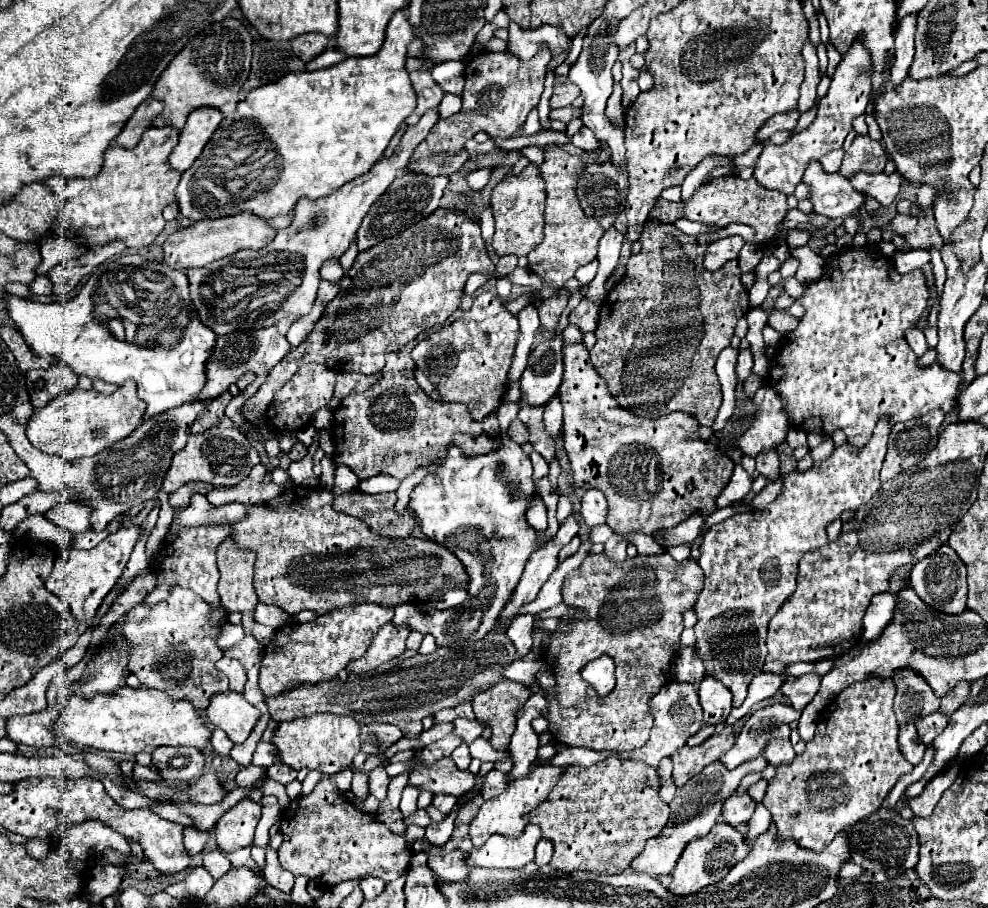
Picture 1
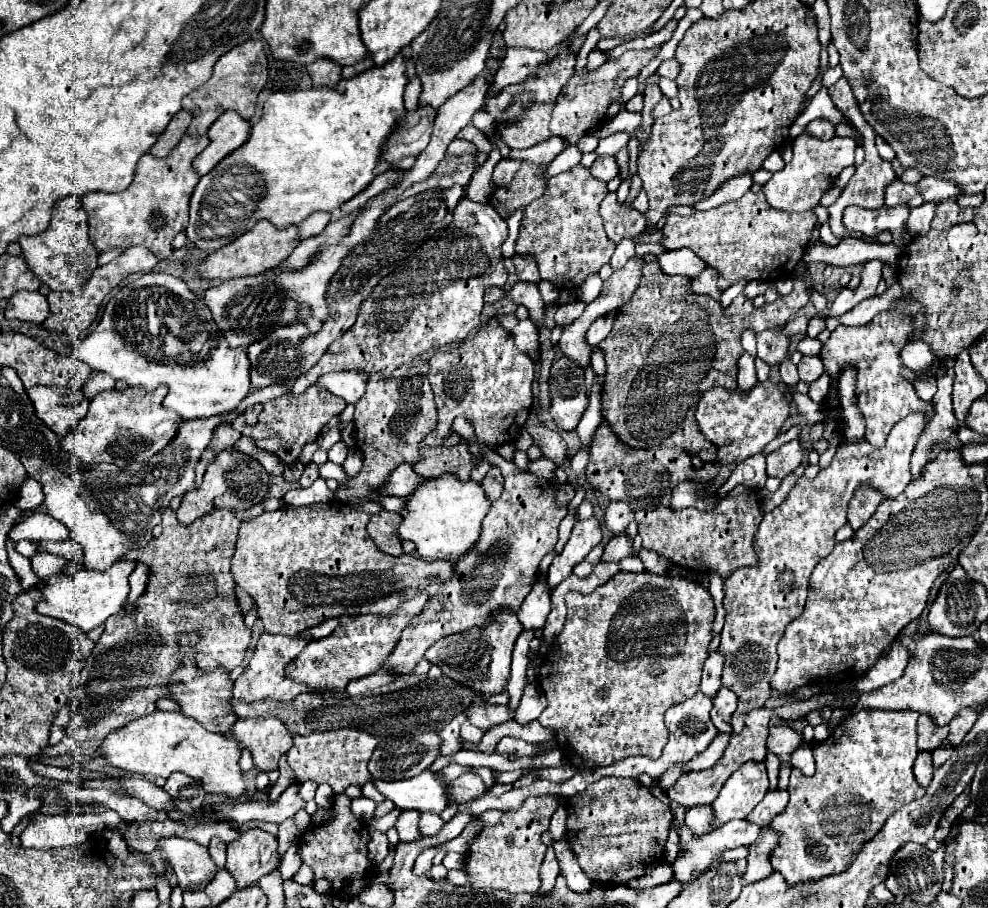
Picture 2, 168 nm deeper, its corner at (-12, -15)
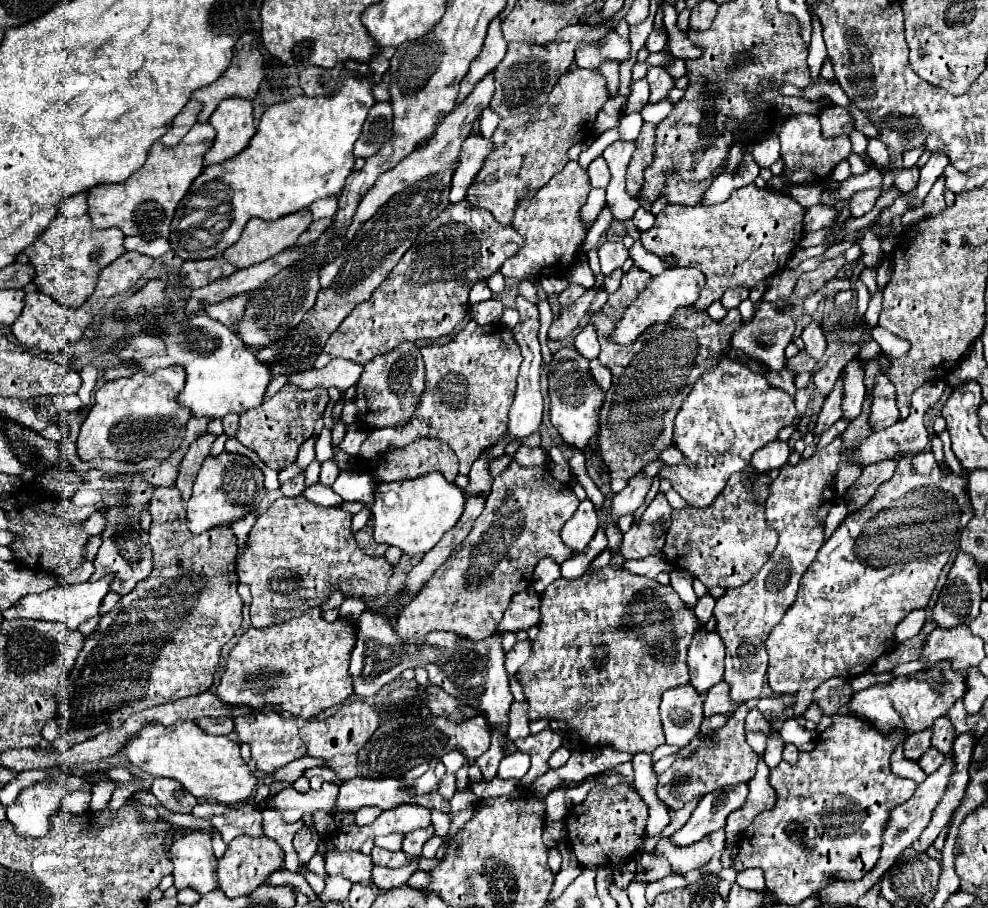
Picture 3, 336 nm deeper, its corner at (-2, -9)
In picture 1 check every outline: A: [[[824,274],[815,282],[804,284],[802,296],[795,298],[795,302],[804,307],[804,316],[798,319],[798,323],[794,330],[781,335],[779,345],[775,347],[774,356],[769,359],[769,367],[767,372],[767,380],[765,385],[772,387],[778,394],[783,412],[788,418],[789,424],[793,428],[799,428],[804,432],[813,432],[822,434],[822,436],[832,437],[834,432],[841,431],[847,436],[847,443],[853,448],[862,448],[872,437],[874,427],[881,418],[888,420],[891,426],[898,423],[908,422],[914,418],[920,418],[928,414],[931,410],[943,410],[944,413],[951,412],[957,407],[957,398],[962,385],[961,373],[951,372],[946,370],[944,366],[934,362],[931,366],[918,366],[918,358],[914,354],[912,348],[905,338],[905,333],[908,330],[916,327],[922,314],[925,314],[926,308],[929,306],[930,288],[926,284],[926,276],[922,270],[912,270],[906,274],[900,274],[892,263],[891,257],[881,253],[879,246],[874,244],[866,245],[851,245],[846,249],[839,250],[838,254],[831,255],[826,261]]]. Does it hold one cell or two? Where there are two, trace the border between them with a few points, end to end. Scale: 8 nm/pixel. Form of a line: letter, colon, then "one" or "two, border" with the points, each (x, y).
A: one

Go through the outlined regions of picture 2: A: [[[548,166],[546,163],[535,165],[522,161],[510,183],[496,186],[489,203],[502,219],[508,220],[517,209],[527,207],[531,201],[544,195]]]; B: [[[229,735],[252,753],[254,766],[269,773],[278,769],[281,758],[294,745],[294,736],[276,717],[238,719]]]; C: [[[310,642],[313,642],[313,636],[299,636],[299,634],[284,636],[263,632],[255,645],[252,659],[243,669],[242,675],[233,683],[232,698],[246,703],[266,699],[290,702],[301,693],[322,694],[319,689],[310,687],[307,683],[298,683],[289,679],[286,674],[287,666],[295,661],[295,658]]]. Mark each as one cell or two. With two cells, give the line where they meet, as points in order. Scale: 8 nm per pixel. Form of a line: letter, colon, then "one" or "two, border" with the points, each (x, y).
A: one
B: one
C: one

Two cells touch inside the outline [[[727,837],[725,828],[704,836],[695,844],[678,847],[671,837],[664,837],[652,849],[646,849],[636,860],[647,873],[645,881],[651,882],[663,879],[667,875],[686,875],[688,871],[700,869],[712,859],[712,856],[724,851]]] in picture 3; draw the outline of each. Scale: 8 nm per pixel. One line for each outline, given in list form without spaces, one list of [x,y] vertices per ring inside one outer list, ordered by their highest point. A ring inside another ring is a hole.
[[[725,828],[704,836],[695,844],[678,847],[673,844],[671,837],[664,837],[650,849],[655,858],[667,859],[673,874],[686,875],[688,871],[700,869],[712,859],[712,856],[724,851],[727,837]]]
[[[648,848],[641,852],[636,860],[647,873],[644,878],[646,882],[660,880],[673,874],[667,859],[655,858]]]

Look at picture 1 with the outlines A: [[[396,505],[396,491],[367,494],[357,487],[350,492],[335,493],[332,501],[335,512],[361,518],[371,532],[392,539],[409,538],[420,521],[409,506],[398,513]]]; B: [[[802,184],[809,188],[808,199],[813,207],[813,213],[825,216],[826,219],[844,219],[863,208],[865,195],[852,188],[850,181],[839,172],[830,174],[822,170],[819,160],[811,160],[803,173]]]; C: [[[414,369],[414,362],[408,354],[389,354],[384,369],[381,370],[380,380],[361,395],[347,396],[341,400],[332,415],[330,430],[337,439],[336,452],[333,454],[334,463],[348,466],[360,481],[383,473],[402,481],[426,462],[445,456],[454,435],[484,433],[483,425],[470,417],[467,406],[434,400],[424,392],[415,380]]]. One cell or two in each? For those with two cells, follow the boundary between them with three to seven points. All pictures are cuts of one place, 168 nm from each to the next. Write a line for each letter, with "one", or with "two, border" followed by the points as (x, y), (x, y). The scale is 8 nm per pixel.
A: one
B: one
C: one

